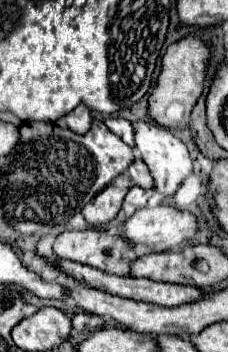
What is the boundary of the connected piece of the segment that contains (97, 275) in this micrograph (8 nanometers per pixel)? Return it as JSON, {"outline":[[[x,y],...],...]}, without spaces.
{"outline":[[[56,261],[56,265],[60,269],[64,269],[64,273],[72,275],[74,279],[94,287],[94,289],[100,289],[100,291],[106,291],[106,293],[112,293],[112,295],[120,295],[120,297],[126,297],[126,299],[134,299],[134,301],[146,301],[146,303],[156,303],[156,305],[162,305],[162,307],[178,307],[178,305],[184,305],[184,303],[194,303],[198,299],[202,299],[204,291],[198,289],[198,287],[188,287],[188,285],[174,285],[174,283],[158,283],[158,281],[150,281],[150,279],[136,279],[136,277],[118,277],[118,275],[108,275],[104,271],[98,271],[98,269],[92,269],[88,265],[80,265],[80,263],[70,263],[70,261]]]}

